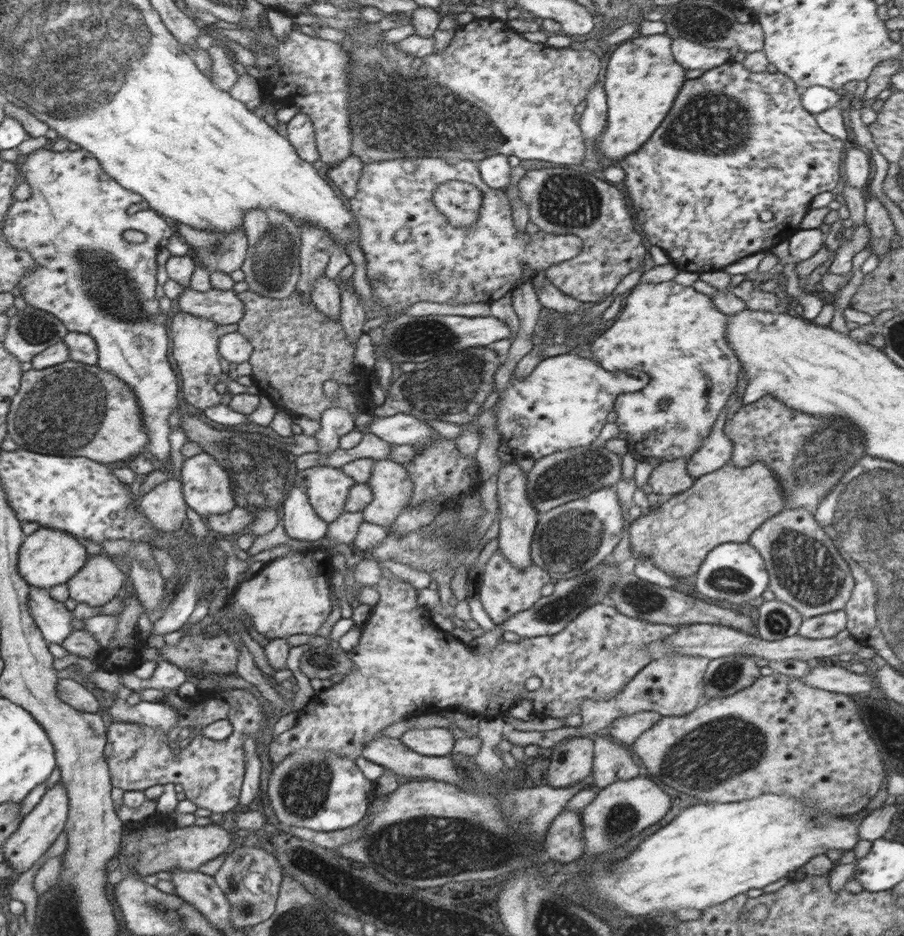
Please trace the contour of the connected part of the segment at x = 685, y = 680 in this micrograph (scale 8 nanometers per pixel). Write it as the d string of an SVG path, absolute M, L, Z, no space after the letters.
M665 654L644 666L627 682L619 693L607 699L584 699L579 704L583 723L579 730L584 735L602 733L615 717L630 716L637 712L657 712L662 717L682 716L692 712L705 698L704 673L711 661L703 656Z

